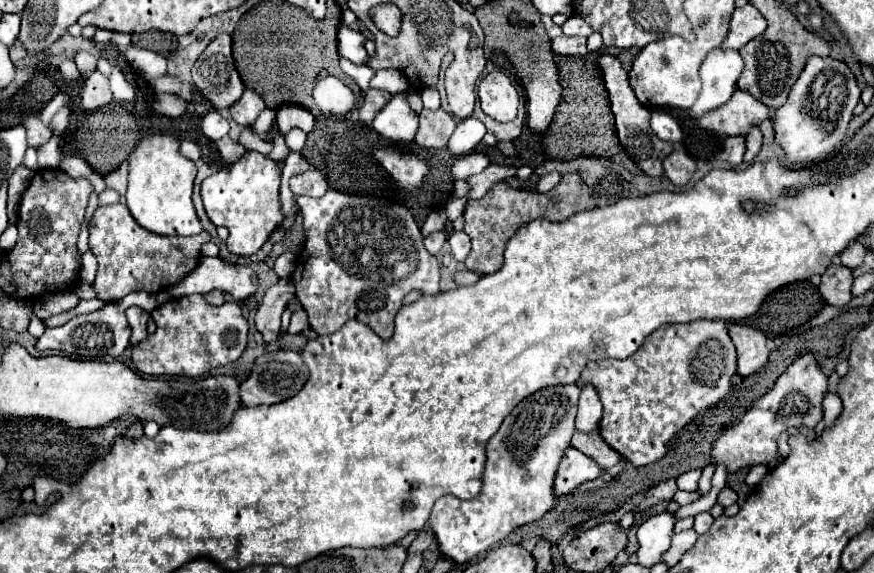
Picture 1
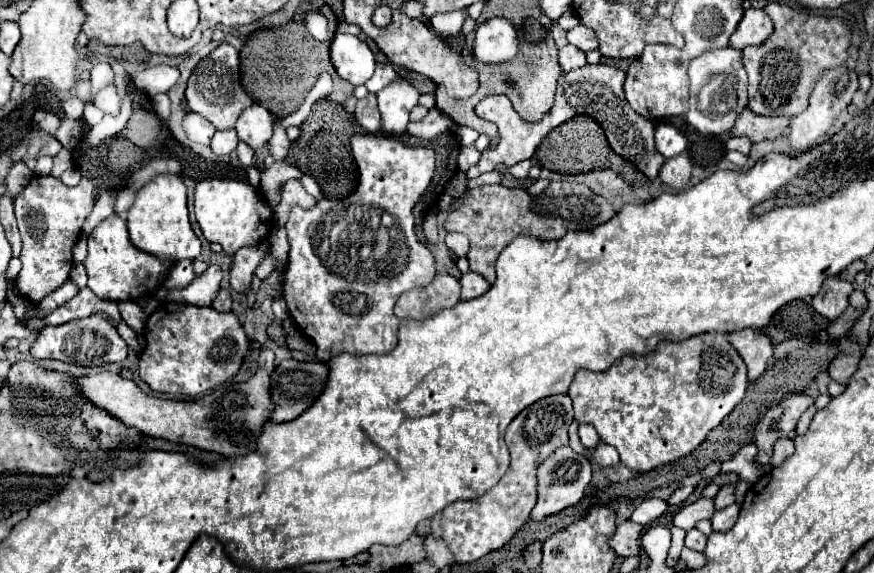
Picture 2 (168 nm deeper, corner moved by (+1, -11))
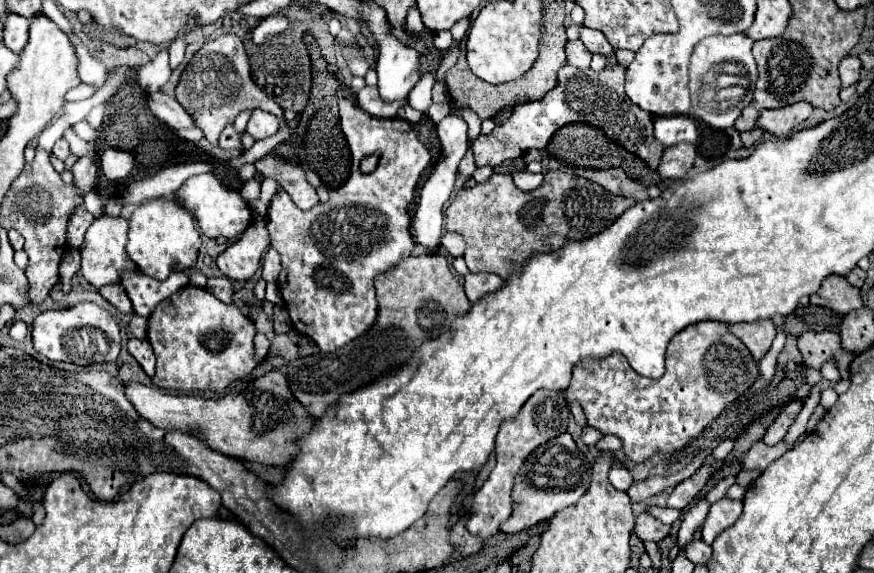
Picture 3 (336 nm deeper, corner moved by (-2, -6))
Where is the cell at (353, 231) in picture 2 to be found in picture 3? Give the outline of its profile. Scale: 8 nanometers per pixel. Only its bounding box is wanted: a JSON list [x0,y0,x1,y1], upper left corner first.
[267,99,431,353]

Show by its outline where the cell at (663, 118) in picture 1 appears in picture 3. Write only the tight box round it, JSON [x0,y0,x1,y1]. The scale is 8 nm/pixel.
[655,115,697,147]

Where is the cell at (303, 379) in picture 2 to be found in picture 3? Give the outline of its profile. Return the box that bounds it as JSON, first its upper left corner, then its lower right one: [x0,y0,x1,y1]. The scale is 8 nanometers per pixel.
[285,253,471,417]

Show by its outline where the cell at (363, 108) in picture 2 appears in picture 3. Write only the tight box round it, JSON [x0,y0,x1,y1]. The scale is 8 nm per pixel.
[357,87,405,119]

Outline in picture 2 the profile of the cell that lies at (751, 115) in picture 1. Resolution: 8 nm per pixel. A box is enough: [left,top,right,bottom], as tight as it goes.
[730,108,790,142]

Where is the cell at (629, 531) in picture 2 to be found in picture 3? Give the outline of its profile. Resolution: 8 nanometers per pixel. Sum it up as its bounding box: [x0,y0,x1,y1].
[635,513,671,543]

